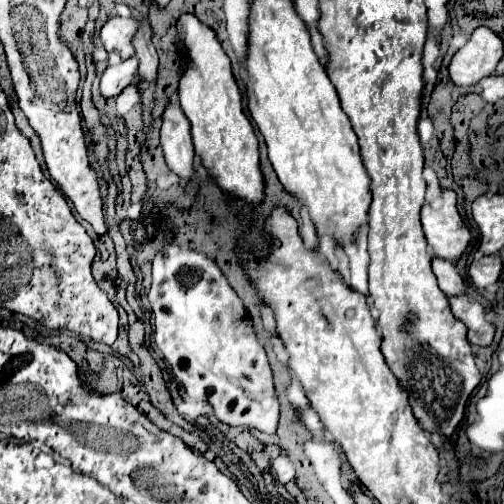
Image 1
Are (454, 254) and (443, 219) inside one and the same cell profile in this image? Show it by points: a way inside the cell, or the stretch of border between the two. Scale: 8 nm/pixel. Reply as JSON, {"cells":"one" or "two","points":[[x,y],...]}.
{"cells":"one","points":[[446,234]]}

